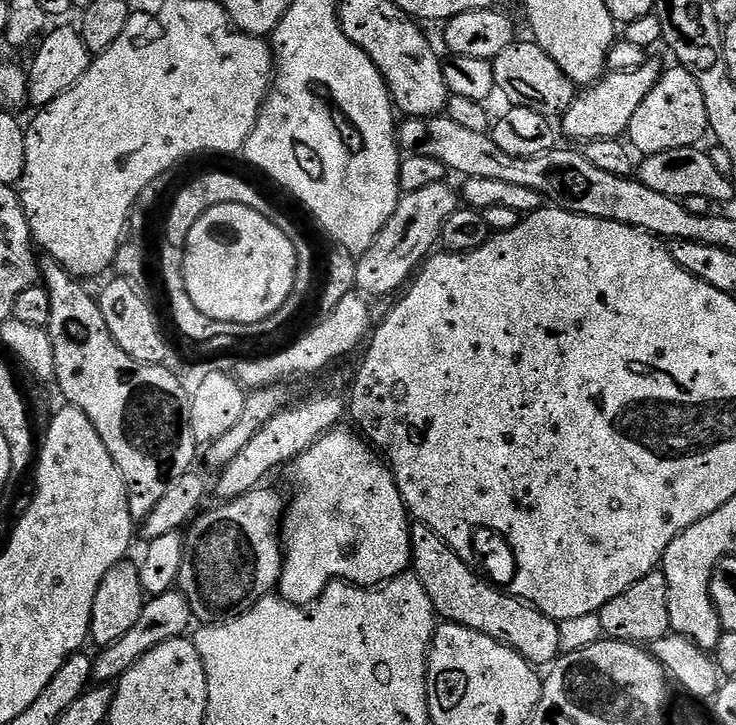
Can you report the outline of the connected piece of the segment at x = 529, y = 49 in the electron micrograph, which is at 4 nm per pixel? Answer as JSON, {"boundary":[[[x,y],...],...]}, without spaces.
{"boundary":[[[517,42],[506,46],[506,50],[502,50],[502,54],[498,54],[498,58],[492,61],[494,82],[499,95],[504,95],[509,105],[538,110],[538,114],[549,118],[559,117],[576,100],[578,86],[566,78],[566,74],[562,74],[558,62],[554,62],[546,50],[534,42],[527,43]]]}

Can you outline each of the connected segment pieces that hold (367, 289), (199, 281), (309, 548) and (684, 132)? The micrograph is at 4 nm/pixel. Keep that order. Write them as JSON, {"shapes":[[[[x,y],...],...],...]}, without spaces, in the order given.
{"shapes":[[[[431,184],[422,190],[401,195],[394,214],[390,214],[390,222],[386,222],[386,226],[378,230],[378,238],[374,238],[372,245],[356,261],[355,287],[363,295],[375,298],[388,296],[391,292],[399,293],[413,279],[417,269],[440,244],[442,226],[446,218],[450,218],[450,214],[454,214],[458,207],[457,189],[455,192],[450,184]]],[[[223,204],[206,210],[206,214],[194,222],[194,230],[190,230],[182,247],[186,294],[190,294],[194,306],[198,306],[198,310],[210,319],[244,324],[268,320],[286,302],[288,291],[294,286],[294,243],[287,240],[286,234],[278,230],[270,218],[262,218],[262,214],[258,214],[258,210],[250,210],[250,206]]],[[[344,427],[331,428],[286,468],[292,483],[292,500],[290,496],[282,521],[284,565],[278,592],[291,604],[314,603],[333,582],[354,584],[357,588],[383,586],[396,576],[405,575],[412,563],[413,521],[391,467],[359,431]]],[[[665,67],[661,71],[658,82],[654,82],[650,94],[642,98],[642,106],[638,106],[634,118],[630,118],[628,123],[627,143],[644,156],[662,154],[666,150],[694,148],[701,143],[700,139],[703,136],[709,135],[706,102],[702,99],[698,78],[694,78],[694,74],[690,74],[688,68],[671,67]]]]}

